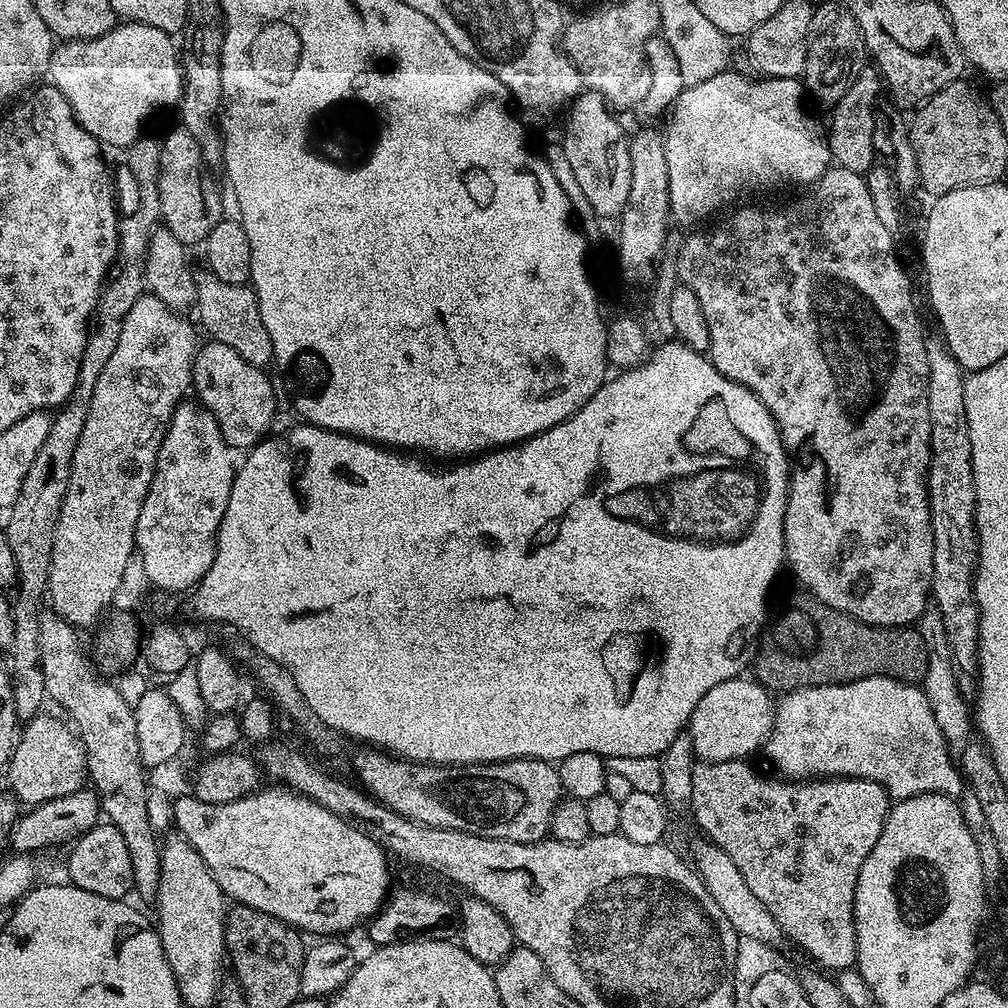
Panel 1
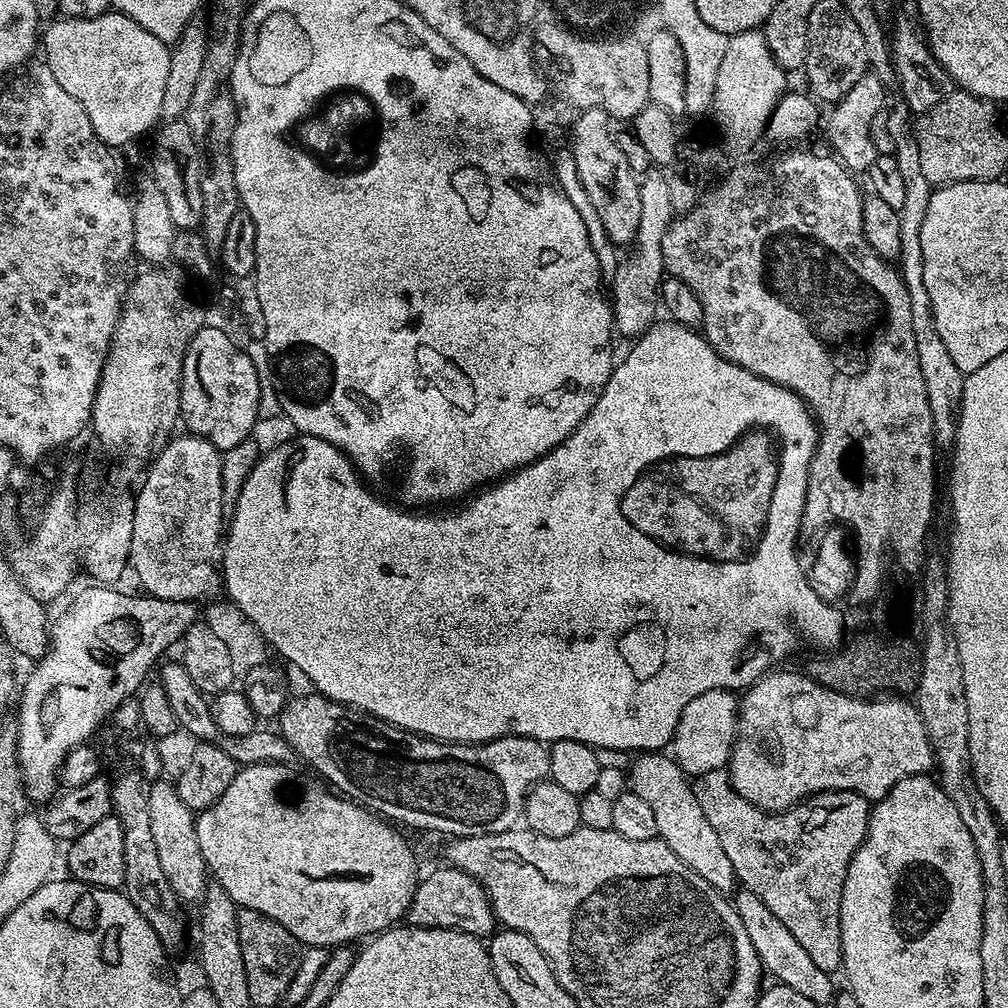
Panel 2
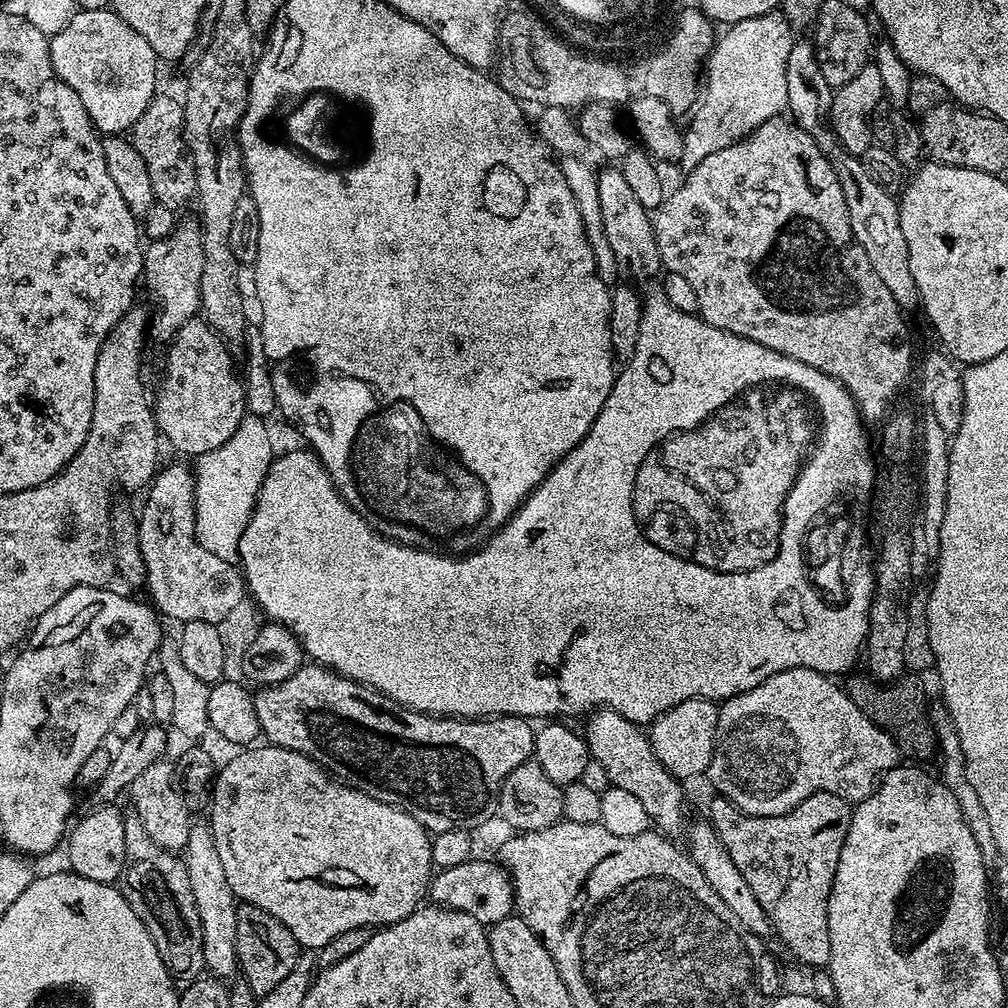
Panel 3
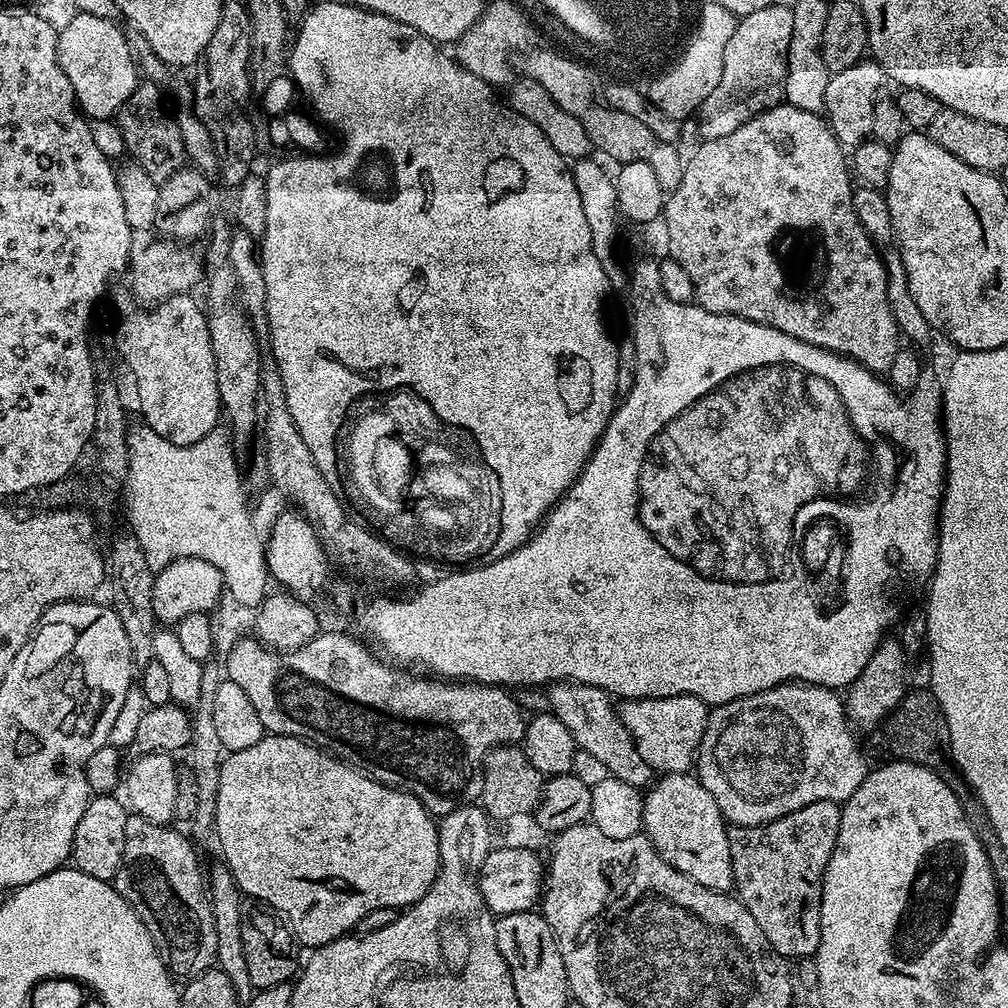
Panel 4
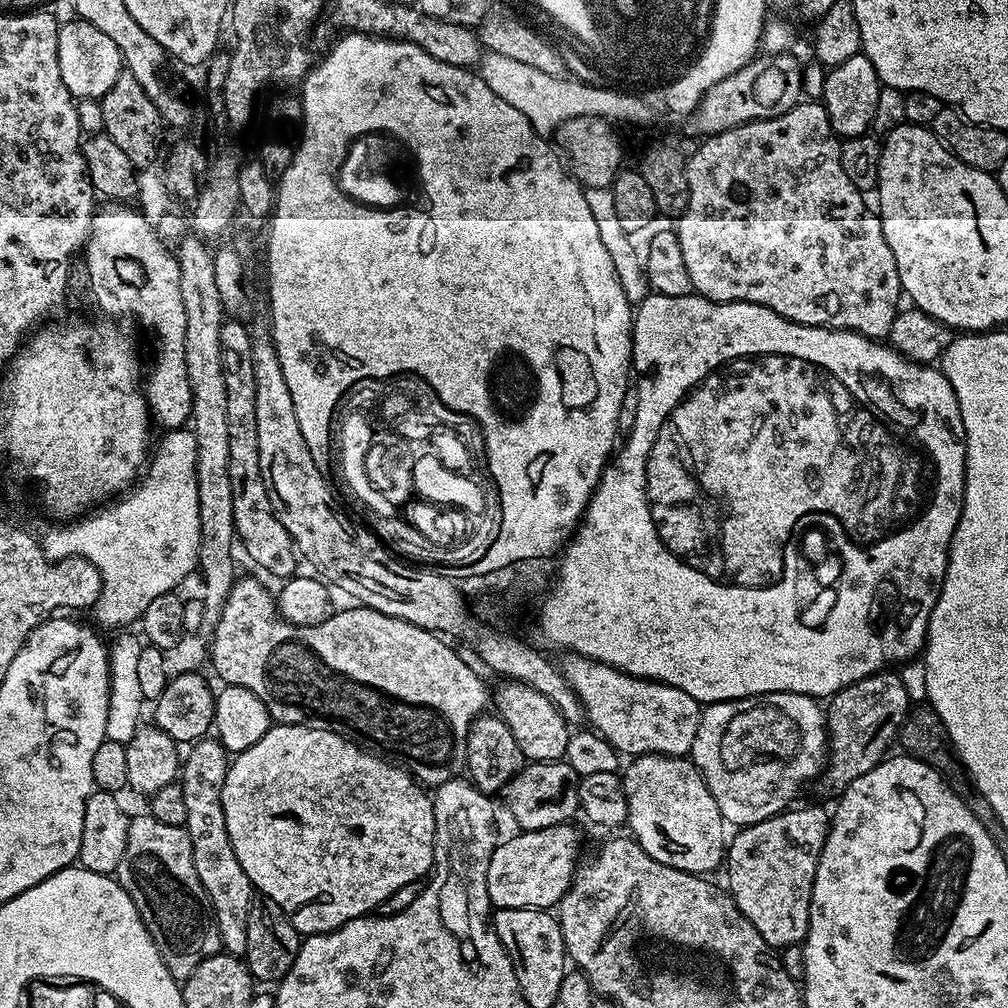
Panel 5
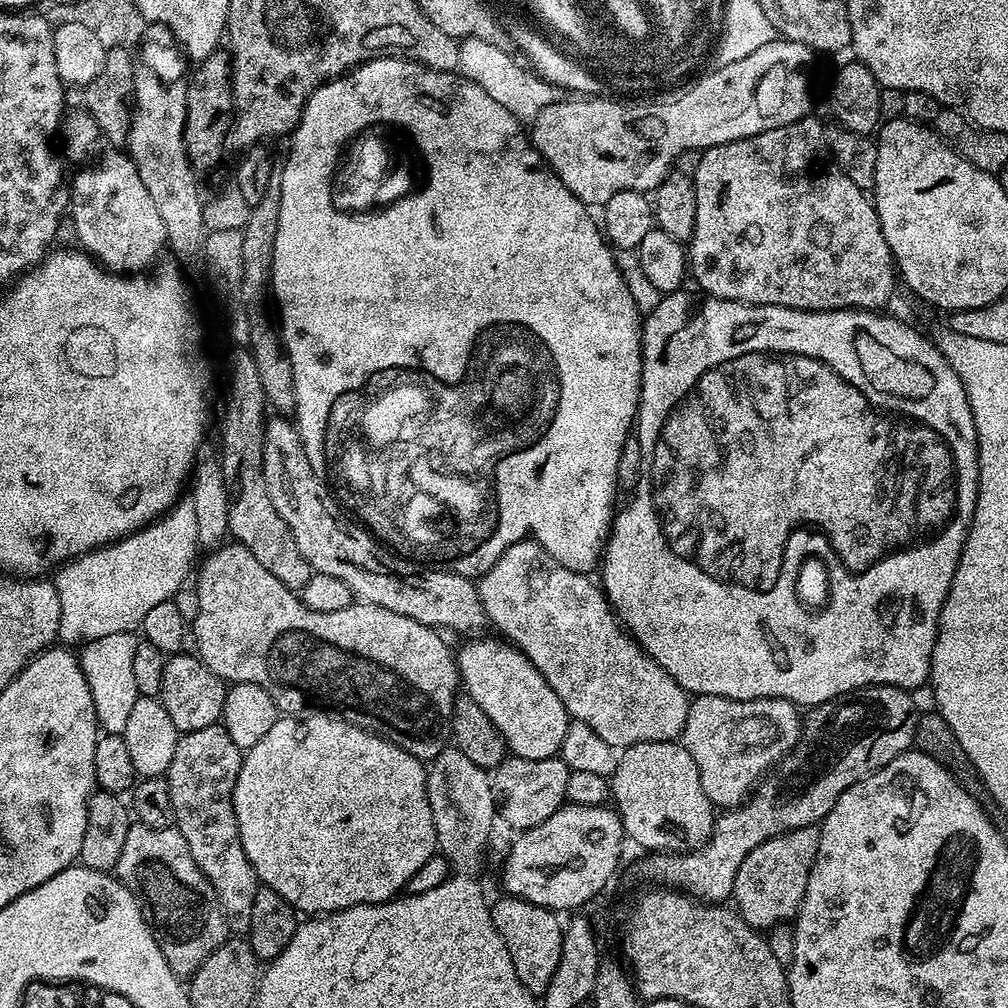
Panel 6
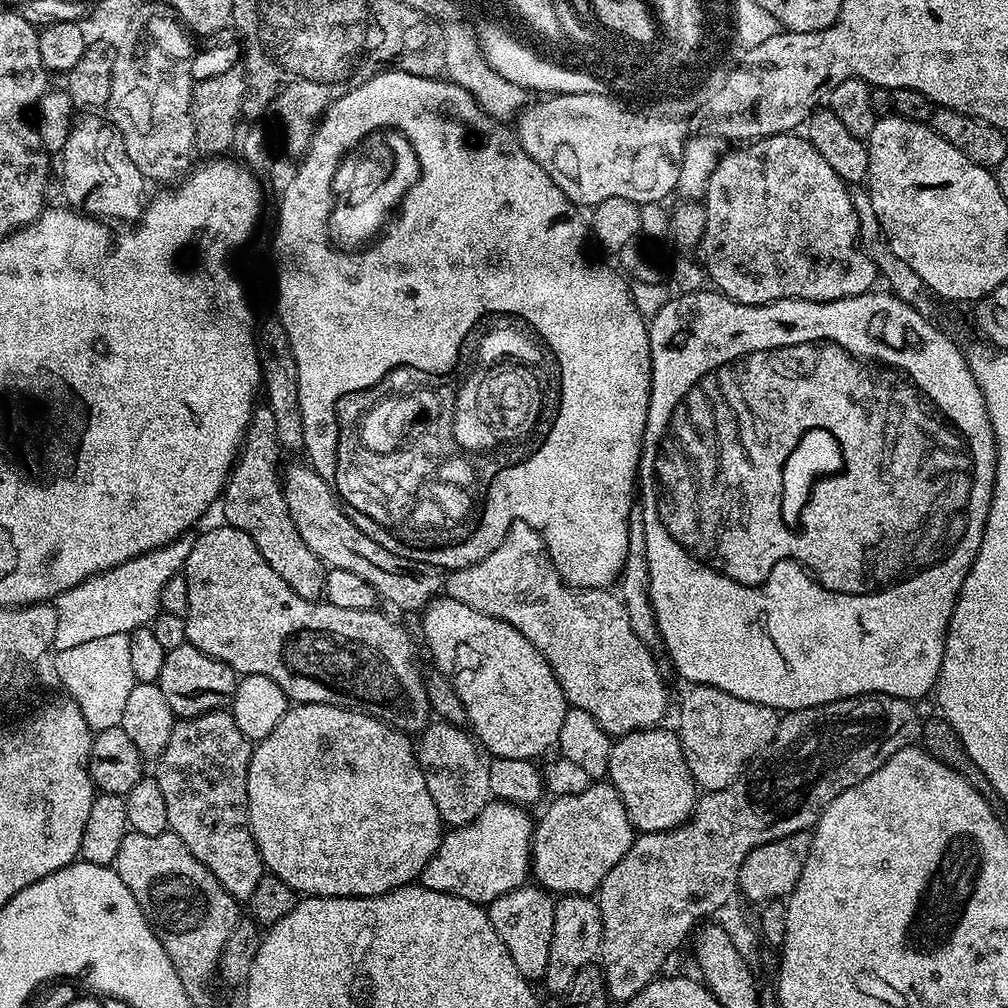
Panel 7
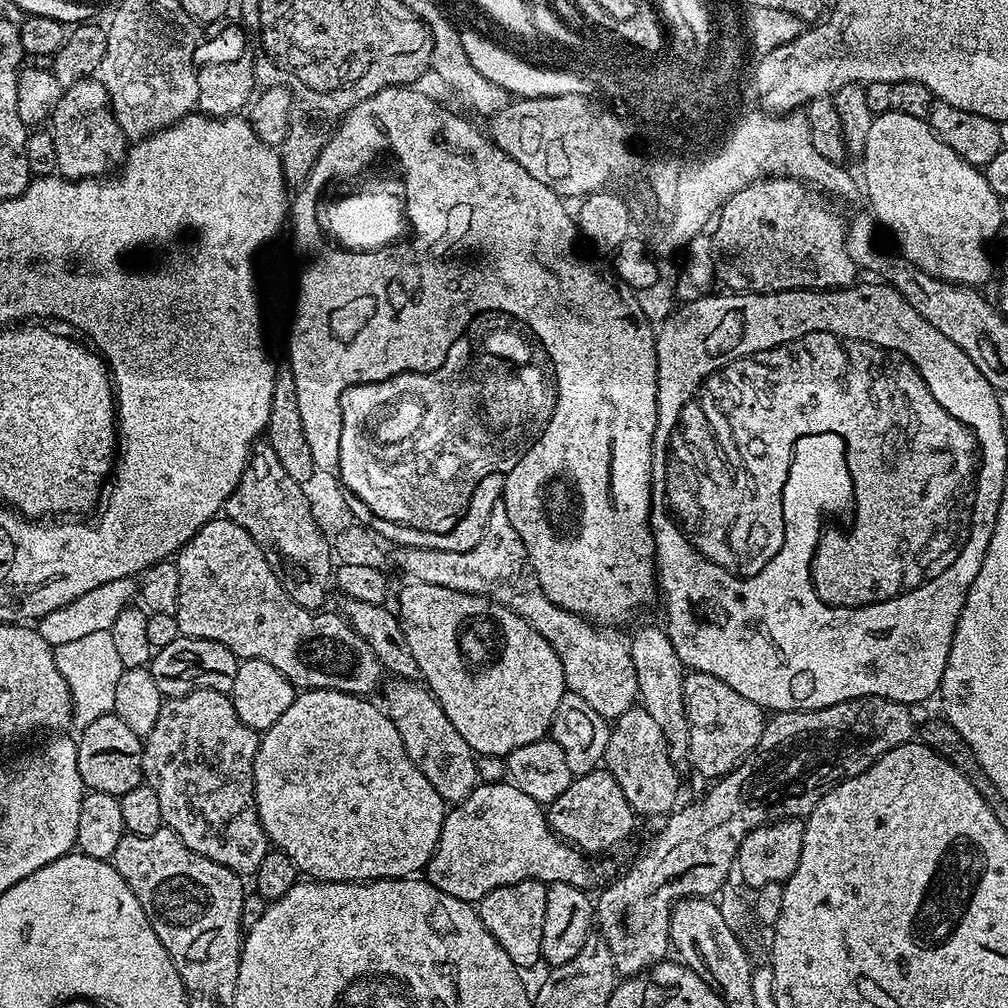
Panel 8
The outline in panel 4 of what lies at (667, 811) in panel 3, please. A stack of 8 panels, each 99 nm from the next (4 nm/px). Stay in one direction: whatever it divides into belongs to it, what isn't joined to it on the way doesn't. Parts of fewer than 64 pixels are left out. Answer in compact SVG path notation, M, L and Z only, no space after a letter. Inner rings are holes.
M558 680L555 684L547 685L548 704L553 716L570 730L570 738L574 738L577 749L586 754L594 754L610 776L622 778L622 782L630 782L630 786L641 790L647 789L653 783L654 773L646 766L642 754L638 754L638 746L634 738L630 738L630 730L622 722L619 711L609 693L598 686L583 684L577 680Z

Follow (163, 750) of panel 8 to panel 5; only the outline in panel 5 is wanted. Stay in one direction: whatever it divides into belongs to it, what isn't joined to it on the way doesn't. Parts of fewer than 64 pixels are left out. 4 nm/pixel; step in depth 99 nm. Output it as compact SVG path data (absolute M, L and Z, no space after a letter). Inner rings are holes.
M215 738L197 740L187 749L183 757L178 782L182 786L182 794L186 801L186 822L184 827L188 830L192 857L194 858L194 870L198 870L198 879L210 898L212 908L216 912L216 925L220 935L220 946L230 956L243 957L246 951L246 922L248 911L254 899L254 889L250 878L246 878L246 870L234 858L234 846L230 846L230 834L226 834L226 814L222 810L222 786L226 782L230 753L220 745Z

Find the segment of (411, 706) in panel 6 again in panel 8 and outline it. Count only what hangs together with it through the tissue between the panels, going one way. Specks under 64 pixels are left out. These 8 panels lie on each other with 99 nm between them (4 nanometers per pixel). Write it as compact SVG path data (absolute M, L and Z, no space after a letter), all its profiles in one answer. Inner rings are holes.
M217 518L206 522L190 542L176 553L174 563L178 570L178 600L175 613L180 635L190 638L206 638L222 642L240 660L261 660L270 662L293 688L329 688L339 692L349 692L355 696L367 697L381 687L380 675L386 669L380 659L370 650L370 646L354 631L339 611L313 610L298 606L286 594L282 582L276 576L276 570L269 553L242 530L233 520Z

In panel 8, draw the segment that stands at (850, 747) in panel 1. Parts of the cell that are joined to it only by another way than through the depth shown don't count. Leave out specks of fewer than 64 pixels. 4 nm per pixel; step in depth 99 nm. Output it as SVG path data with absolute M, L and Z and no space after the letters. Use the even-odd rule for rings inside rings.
M695 670L685 675L684 701L690 726L688 760L702 775L726 776L751 756L764 733L765 709L750 702L750 698L742 698L738 690L730 690L726 682Z

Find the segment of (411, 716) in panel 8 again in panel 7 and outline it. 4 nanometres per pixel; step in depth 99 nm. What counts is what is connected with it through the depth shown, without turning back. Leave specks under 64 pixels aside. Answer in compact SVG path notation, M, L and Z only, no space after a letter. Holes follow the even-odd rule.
M432 722L423 732L419 733L420 769L426 778L426 786L434 798L434 806L438 806L438 814L445 821L473 820L489 804L492 796L490 774L488 773L489 761L483 758L485 759L477 741L463 727Z

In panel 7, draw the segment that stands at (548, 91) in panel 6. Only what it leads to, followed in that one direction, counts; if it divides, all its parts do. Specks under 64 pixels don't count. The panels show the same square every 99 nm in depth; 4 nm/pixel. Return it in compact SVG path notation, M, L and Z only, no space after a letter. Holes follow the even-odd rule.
M454 22L445 27L447 38L448 62L446 66L447 77L467 90L484 112L490 114L501 123L515 119L517 114L527 105L529 93L518 84L506 80L494 71L483 53L481 44L473 27L467 22Z

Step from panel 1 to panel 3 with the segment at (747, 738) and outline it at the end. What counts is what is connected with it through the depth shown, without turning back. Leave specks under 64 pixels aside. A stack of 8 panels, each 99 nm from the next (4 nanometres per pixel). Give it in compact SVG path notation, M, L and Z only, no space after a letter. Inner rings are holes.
M697 698L666 710L658 719L652 721L647 729L648 741L654 746L654 754L658 754L658 762L662 762L662 766L666 766L666 770L670 770L670 774L678 778L703 777L714 754L719 713L717 701Z

